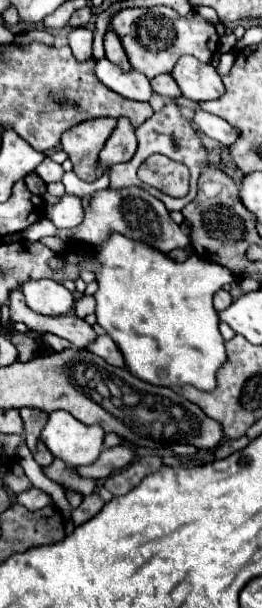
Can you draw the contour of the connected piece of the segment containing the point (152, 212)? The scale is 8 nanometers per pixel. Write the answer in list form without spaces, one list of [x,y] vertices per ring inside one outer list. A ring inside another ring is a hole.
[[[125,187],[125,189],[117,189],[117,191],[113,191],[113,189],[95,191],[91,197],[83,197],[81,203],[83,203],[85,219],[79,227],[57,229],[49,223],[49,219],[39,219],[37,223],[33,223],[33,227],[27,227],[21,233],[21,237],[27,239],[27,241],[39,241],[41,237],[53,235],[53,237],[63,239],[65,243],[91,245],[91,243],[101,243],[101,239],[105,239],[105,235],[109,231],[117,231],[125,237],[149,243],[151,247],[157,247],[157,249],[175,249],[175,247],[183,249],[183,247],[189,245],[189,237],[181,231],[181,227],[177,223],[173,223],[165,205],[157,197],[143,191],[141,187]]]

